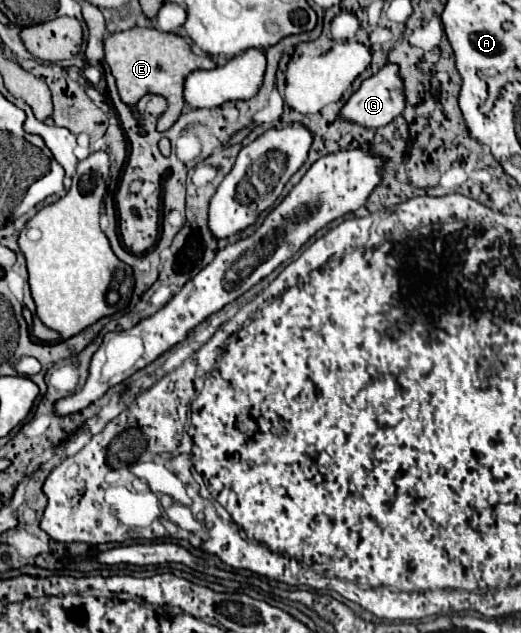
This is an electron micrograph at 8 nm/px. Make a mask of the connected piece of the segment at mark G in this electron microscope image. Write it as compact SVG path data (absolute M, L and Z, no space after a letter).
M387 62L377 74L363 80L361 88L343 106L343 118L347 118L349 122L367 126L367 128L381 128L381 126L387 126L399 114L403 114L403 110L405 110L403 78L399 76L399 66Z

